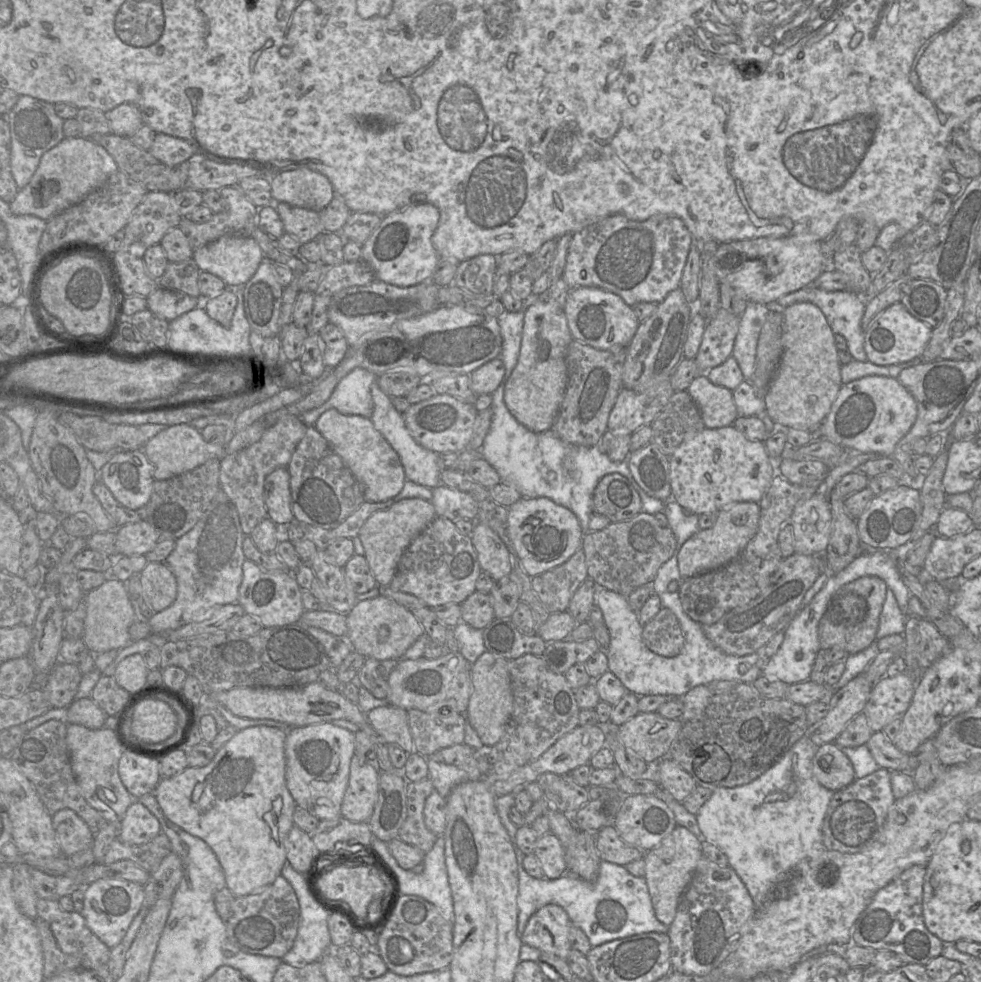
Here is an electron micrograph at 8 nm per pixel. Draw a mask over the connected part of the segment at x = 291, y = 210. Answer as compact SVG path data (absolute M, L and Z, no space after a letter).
M274 202L274 208L283 223L285 233L295 236L301 244L314 240L325 232L319 212Z

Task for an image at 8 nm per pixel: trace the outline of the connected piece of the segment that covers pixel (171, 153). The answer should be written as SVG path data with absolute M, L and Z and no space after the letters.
M156 133L148 151L163 164L176 167L192 157L196 153L196 148L184 139Z

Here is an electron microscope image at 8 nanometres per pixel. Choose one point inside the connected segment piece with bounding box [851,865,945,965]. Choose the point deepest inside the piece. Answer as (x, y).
(893, 920)

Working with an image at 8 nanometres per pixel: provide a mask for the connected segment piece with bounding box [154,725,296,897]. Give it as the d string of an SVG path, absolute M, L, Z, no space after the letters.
M254 726L238 731L205 767L187 767L182 772L161 778L154 795L164 815L181 829L204 840L217 856L226 886L235 897L259 891L281 875L286 860L286 839L294 826L296 803L285 779L287 732L270 726Z

